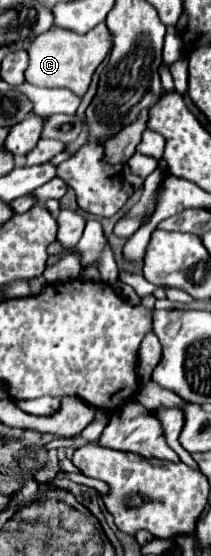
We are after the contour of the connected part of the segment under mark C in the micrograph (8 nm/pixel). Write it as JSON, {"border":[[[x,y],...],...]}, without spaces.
{"border":[[[105,22],[89,30],[87,34],[75,34],[71,30],[63,30],[59,26],[53,26],[47,30],[47,34],[41,34],[35,38],[27,50],[29,54],[29,68],[25,72],[25,80],[35,86],[45,88],[67,88],[79,96],[83,96],[91,84],[93,72],[97,66],[105,60],[113,46],[113,38]]]}

